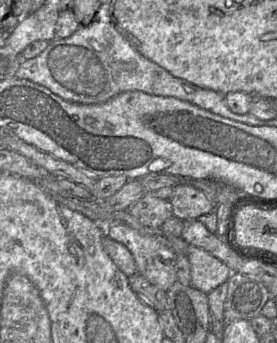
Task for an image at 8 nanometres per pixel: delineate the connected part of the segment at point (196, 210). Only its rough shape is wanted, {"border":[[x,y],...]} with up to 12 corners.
{"border":[[191,185],[173,187],[173,215],[196,220],[215,210],[205,193]]}

